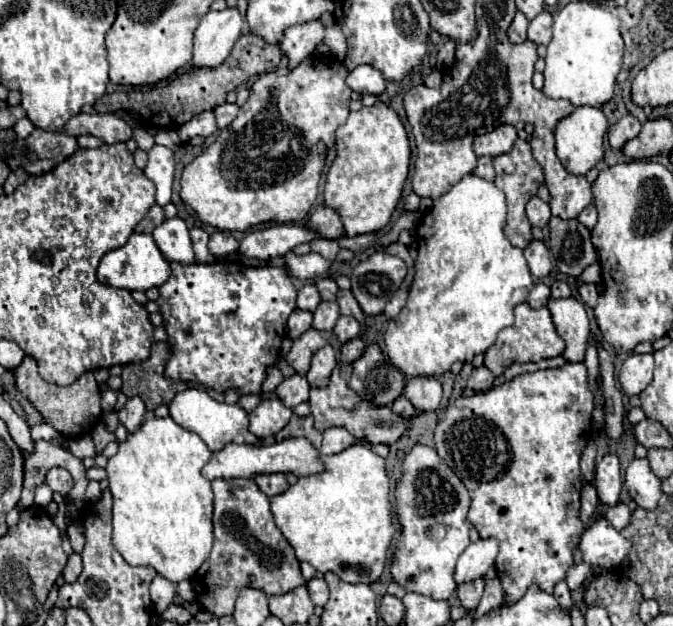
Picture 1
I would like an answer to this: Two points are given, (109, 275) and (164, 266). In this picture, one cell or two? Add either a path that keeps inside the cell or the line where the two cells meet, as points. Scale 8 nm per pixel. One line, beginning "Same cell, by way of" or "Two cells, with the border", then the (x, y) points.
Same cell, by way of (115, 278), (127, 280)

